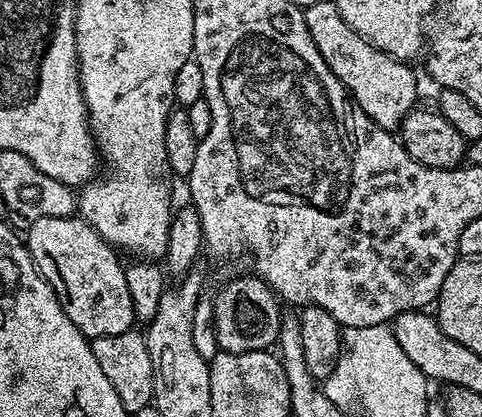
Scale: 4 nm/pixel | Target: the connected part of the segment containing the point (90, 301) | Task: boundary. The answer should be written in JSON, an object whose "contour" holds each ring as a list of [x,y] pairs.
{"contour":[[[67,215],[66,217],[42,217],[27,224],[26,246],[40,276],[54,289],[66,317],[78,325],[82,334],[89,340],[98,337],[110,337],[118,333],[133,330],[137,322],[134,313],[134,301],[130,301],[130,289],[126,285],[125,264],[120,263],[121,256],[111,247],[86,220]]]}

